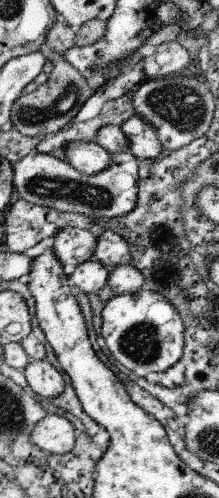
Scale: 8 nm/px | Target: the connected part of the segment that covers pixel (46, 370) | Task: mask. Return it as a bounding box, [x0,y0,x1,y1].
[23,359,65,398]

